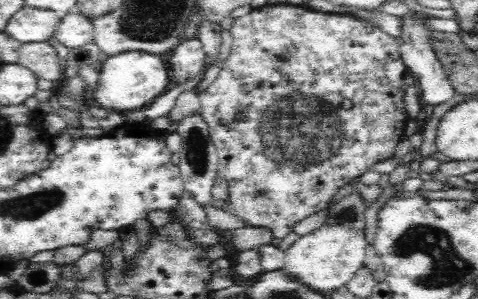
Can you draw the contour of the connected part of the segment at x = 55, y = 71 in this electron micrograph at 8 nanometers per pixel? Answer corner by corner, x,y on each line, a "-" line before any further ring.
48,42
21,44
16,62
32,70
38,78
51,81
63,78
63,62

